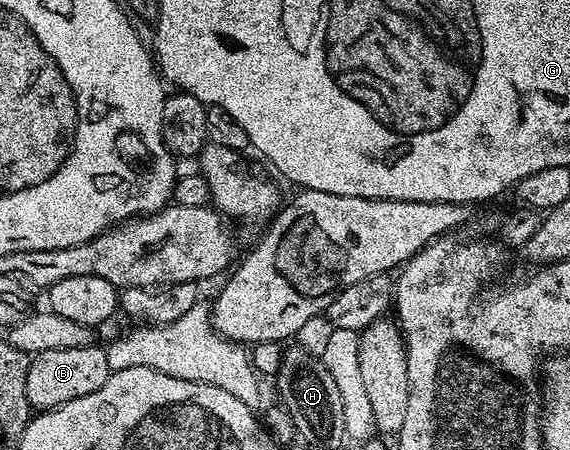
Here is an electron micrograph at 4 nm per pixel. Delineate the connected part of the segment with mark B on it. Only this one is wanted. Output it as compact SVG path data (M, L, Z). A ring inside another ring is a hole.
M92 345L81 349L49 349L34 356L25 377L25 393L36 412L53 411L69 401L77 401L105 385L112 371L106 350Z

